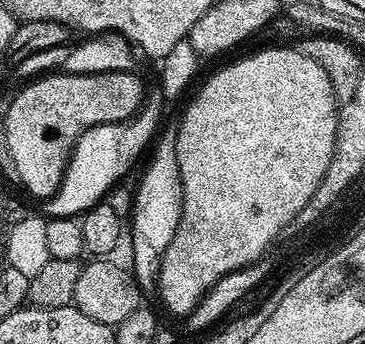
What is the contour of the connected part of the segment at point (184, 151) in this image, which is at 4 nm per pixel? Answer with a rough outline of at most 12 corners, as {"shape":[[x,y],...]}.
{"shape":[[299,48],[178,121],[158,297],[196,308],[310,203],[336,96]]}

